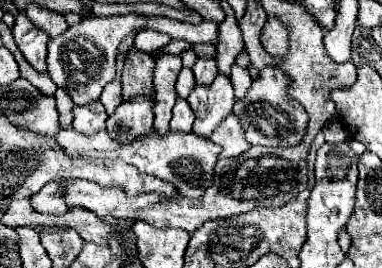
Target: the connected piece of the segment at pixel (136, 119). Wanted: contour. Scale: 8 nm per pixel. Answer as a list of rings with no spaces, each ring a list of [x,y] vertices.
[[[134,95],[130,101],[122,103],[106,121],[110,135],[118,141],[126,141],[134,139],[134,135],[142,135],[142,131],[148,131],[154,123],[154,103],[152,95]]]

